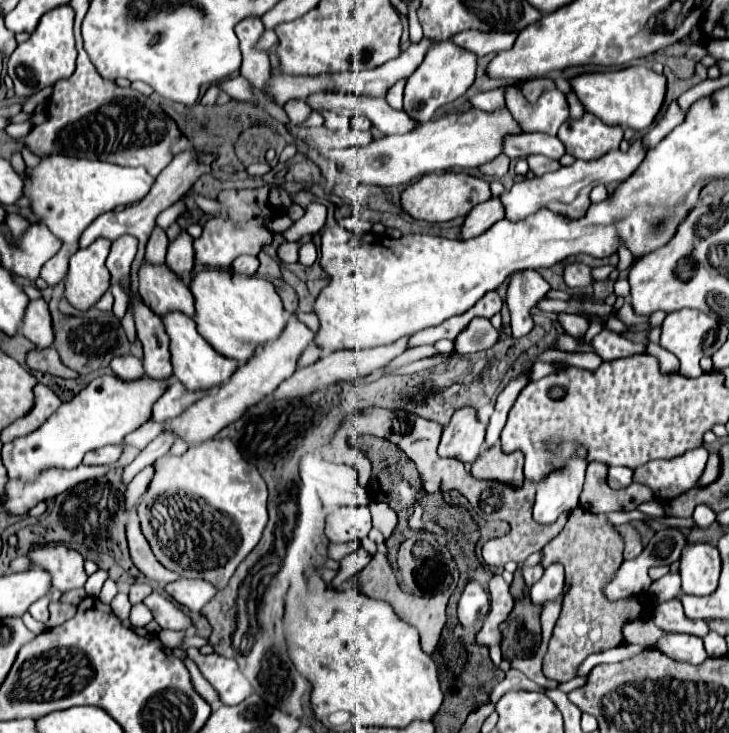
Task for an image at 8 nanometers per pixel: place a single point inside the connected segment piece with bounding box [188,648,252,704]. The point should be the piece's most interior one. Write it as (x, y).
(224, 675)

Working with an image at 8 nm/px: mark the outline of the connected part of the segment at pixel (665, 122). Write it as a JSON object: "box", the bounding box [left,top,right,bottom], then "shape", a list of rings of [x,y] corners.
{"box":[644,100,686,148],"shape":[[[672,100],[672,102],[668,104],[668,108],[666,108],[666,114],[654,124],[652,130],[648,130],[648,132],[644,134],[648,148],[656,146],[672,128],[676,128],[680,122],[684,122],[684,116],[686,116],[684,110],[678,106],[676,100]]]}

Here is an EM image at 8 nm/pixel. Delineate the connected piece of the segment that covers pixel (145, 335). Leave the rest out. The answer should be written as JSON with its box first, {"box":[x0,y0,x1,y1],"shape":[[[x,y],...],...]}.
{"box":[118,276,172,378],"shape":[[[126,276],[126,280],[120,280],[118,284],[124,288],[130,300],[128,308],[132,308],[136,334],[144,348],[142,364],[146,368],[146,374],[150,378],[170,378],[172,376],[172,362],[170,362],[170,348],[168,348],[170,338],[164,332],[164,324],[160,316],[150,308],[146,308],[146,304],[142,304],[136,298],[134,290],[130,288],[130,276]]]}

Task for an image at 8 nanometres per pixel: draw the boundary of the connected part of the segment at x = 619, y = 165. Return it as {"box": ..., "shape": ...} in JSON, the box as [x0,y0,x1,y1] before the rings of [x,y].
{"box":[500,138,646,220],"shape":[[[638,138],[630,144],[628,152],[620,152],[620,150],[610,150],[606,156],[598,158],[598,160],[590,160],[590,162],[582,162],[576,160],[572,166],[566,168],[558,168],[554,172],[548,172],[540,178],[532,178],[532,180],[522,180],[516,182],[512,186],[512,190],[504,192],[500,198],[504,202],[506,208],[506,218],[510,220],[522,220],[530,214],[534,214],[540,208],[548,208],[554,214],[562,214],[568,218],[580,218],[588,206],[590,206],[590,190],[596,184],[610,184],[610,182],[624,182],[644,160],[646,154],[646,144],[644,138]]]}

